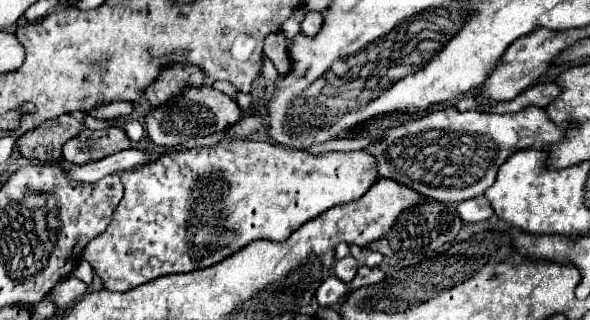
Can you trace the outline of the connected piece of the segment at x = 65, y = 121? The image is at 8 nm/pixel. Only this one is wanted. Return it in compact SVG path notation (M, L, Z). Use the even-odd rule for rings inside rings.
M61 115L47 119L33 131L23 133L17 139L17 151L21 157L27 157L35 163L57 163L61 161L63 145L79 135L85 129L85 123L73 115Z

